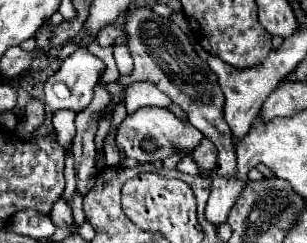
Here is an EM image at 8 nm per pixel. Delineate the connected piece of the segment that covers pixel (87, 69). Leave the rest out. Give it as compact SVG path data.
M80 47L76 53L72 53L68 59L64 59L60 71L56 75L52 75L46 85L44 85L45 93L45 123L52 123L52 115L58 109L72 109L72 111L82 111L84 107L90 105L92 97L94 97L94 87L100 79L100 75L104 73L106 65L102 59L98 59L96 55L92 55L86 47Z

